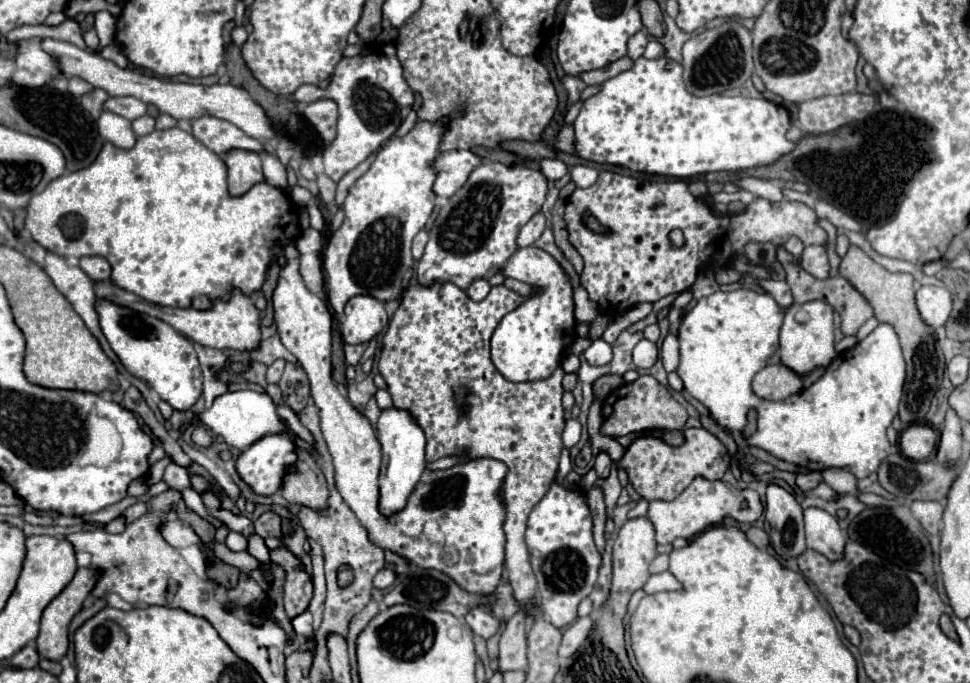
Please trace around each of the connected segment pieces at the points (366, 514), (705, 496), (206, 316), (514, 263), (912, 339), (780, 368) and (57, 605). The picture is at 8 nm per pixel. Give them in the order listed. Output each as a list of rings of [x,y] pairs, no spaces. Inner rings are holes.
[[[291,240],[283,248],[283,258],[285,264],[279,270],[277,278],[277,288],[273,290],[271,302],[275,310],[275,326],[281,342],[285,348],[299,360],[301,368],[307,372],[309,382],[311,382],[311,396],[315,400],[315,406],[319,408],[321,416],[321,430],[325,436],[325,442],[329,446],[329,452],[333,456],[333,466],[335,466],[335,482],[337,490],[341,492],[343,500],[349,504],[349,508],[355,512],[359,524],[367,530],[369,542],[377,548],[391,550],[405,558],[411,566],[419,568],[435,568],[445,572],[449,578],[453,578],[465,592],[481,592],[483,596],[493,594],[495,588],[501,582],[503,576],[503,546],[505,546],[505,534],[503,534],[503,520],[505,520],[505,508],[499,500],[499,486],[501,480],[505,478],[507,466],[499,460],[489,460],[489,458],[479,458],[479,460],[467,460],[461,462],[449,470],[425,470],[423,478],[411,492],[411,504],[407,504],[401,512],[395,512],[393,516],[383,516],[379,510],[379,473],[381,466],[381,446],[375,436],[375,430],[371,428],[369,420],[361,416],[351,402],[339,394],[337,384],[331,378],[331,312],[327,308],[327,302],[319,298],[317,294],[309,292],[301,280],[299,274],[299,252],[297,252],[297,242]],[[427,520],[435,520],[445,536],[443,544],[435,544],[423,534],[423,526]]]
[[[695,478],[675,500],[671,502],[661,502],[661,500],[653,500],[649,502],[649,514],[647,518],[651,520],[655,534],[657,534],[657,542],[659,544],[671,544],[675,538],[683,536],[683,538],[695,538],[697,534],[701,534],[707,526],[719,524],[723,522],[725,516],[731,516],[739,522],[749,522],[753,524],[763,512],[759,494],[751,488],[745,490],[735,490],[729,484],[717,480],[705,480],[705,478]],[[745,502],[745,508],[741,508],[741,504]]]
[[[97,282],[95,284],[95,294],[99,298],[107,298],[111,302],[117,302],[121,306],[127,306],[131,310],[137,312],[145,312],[149,316],[155,316],[159,320],[165,320],[167,324],[171,324],[177,332],[185,334],[187,338],[191,338],[197,344],[209,346],[209,348],[237,348],[237,350],[255,350],[259,346],[259,310],[253,304],[253,298],[243,294],[239,288],[229,288],[231,298],[223,300],[223,298],[211,298],[211,306],[205,310],[197,310],[197,308],[167,308],[167,306],[159,306],[153,302],[147,302],[131,292],[125,292],[117,286],[113,286],[111,282]]]
[[[519,248],[505,264],[505,277],[517,278],[531,286],[543,286],[545,292],[527,300],[509,312],[491,338],[491,360],[511,382],[529,382],[547,378],[559,362],[559,356],[577,336],[573,318],[573,288],[557,262],[541,248]]]
[[[851,246],[849,252],[841,260],[841,276],[845,276],[863,296],[869,300],[869,306],[873,308],[873,314],[879,322],[891,324],[901,340],[903,356],[907,362],[907,380],[903,388],[903,398],[899,404],[899,418],[903,424],[921,424],[929,412],[931,400],[941,384],[943,372],[945,372],[945,360],[943,352],[937,344],[935,330],[929,328],[915,306],[915,280],[911,274],[893,274],[887,272],[883,266],[873,262],[863,250]],[[931,336],[933,336],[933,348],[931,348]]]
[[[769,364],[753,378],[753,392],[763,400],[785,400],[801,388],[801,376],[783,364]]]
[[[79,568],[75,578],[71,580],[71,584],[57,598],[53,598],[53,602],[45,608],[43,618],[41,618],[41,632],[37,636],[37,650],[39,650],[41,658],[61,660],[65,656],[67,646],[69,646],[69,624],[71,624],[73,616],[83,608],[85,598],[95,588],[97,576],[101,576],[101,572],[97,572],[97,568]]]

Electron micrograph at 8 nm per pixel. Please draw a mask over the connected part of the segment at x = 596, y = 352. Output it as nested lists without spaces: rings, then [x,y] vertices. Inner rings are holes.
[[[595,340],[585,352],[585,360],[591,364],[591,366],[603,366],[607,364],[611,358],[613,358],[613,352],[611,352],[611,346],[605,342],[605,340]]]

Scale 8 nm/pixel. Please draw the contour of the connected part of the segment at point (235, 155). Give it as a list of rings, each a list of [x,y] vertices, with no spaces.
[[[231,150],[225,154],[227,164],[227,184],[231,196],[243,196],[253,188],[253,184],[263,182],[263,170],[261,170],[261,156],[241,150]]]

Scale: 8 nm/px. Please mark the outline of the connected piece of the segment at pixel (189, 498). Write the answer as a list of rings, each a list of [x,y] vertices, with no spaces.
[[[185,488],[181,494],[183,494],[183,500],[185,500],[185,504],[187,504],[187,508],[189,508],[189,510],[197,512],[201,518],[207,518],[207,520],[209,520],[211,524],[215,524],[215,526],[219,526],[219,524],[221,524],[217,518],[209,516],[209,512],[207,512],[207,510],[205,510],[205,506],[203,506],[203,500],[201,500],[201,494],[199,494],[199,492],[195,492],[193,488]]]

